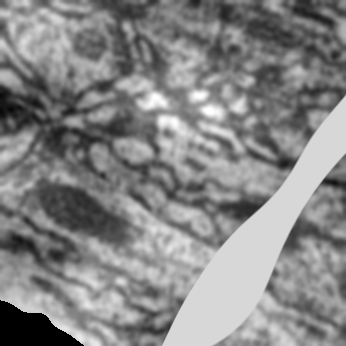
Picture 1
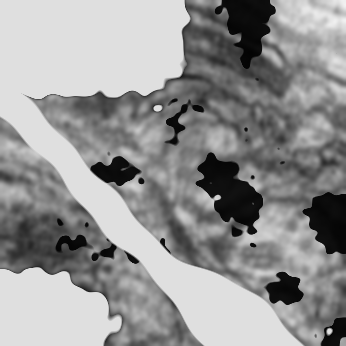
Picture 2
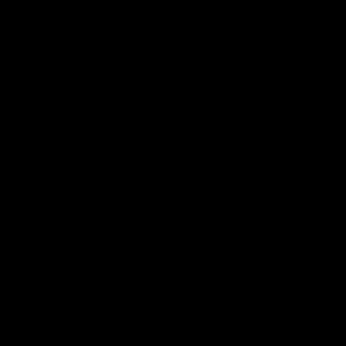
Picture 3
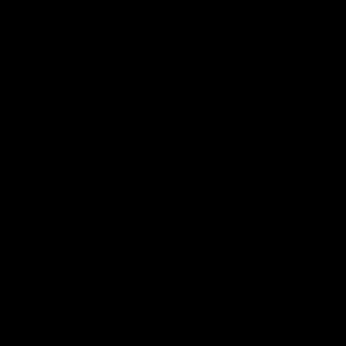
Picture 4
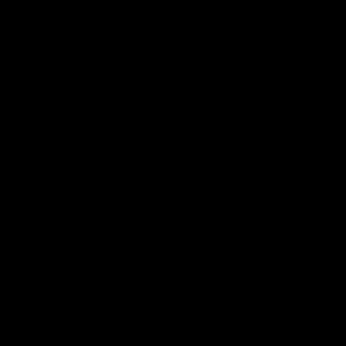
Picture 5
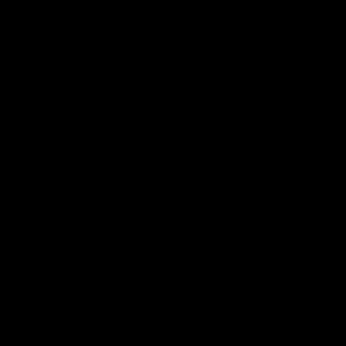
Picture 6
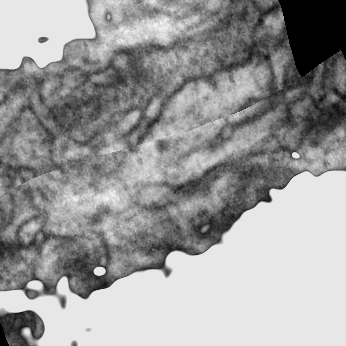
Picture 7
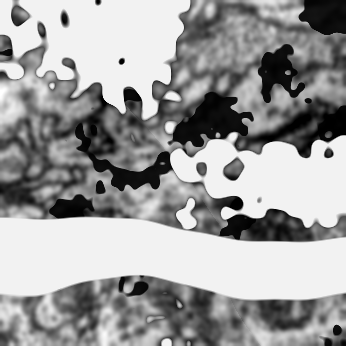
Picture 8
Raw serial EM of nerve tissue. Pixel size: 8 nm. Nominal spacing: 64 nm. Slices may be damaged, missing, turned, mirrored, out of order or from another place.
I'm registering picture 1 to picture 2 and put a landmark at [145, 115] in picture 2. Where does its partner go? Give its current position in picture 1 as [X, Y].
[205, 197]

